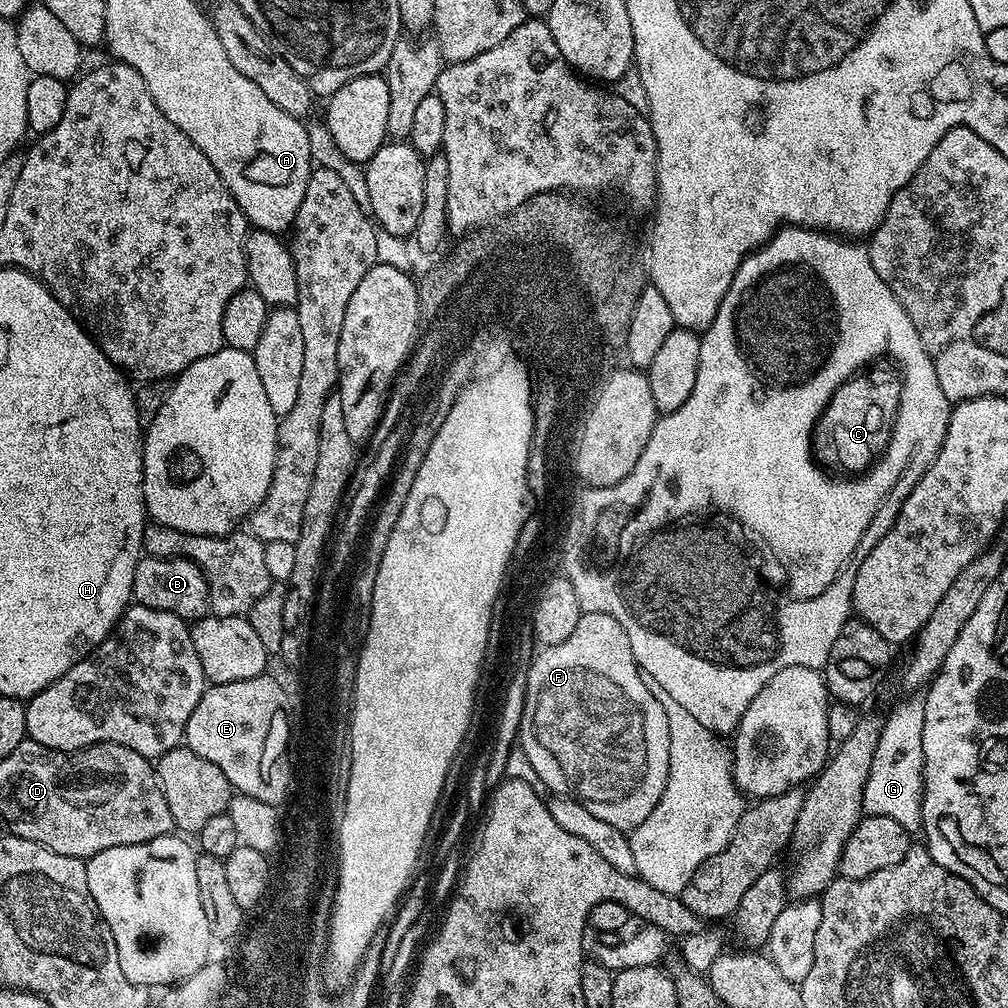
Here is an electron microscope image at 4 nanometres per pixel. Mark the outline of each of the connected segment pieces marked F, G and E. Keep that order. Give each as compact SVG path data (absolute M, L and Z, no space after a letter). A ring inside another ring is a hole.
M585 612L566 642L540 648L531 657L524 704L518 712L518 746L526 752L540 784L554 787L557 772L569 788L565 789L574 794L594 818L602 818L602 822L610 822L610 826L626 834L642 826L650 810L658 806L658 798L662 798L662 790L666 790L670 766L670 726L666 723L666 710L662 710L662 702L646 690L640 673L630 650L627 627L613 614Z
M908 694L901 704L892 708L892 713L883 717L878 738L878 750L874 750L874 762L870 762L870 778L866 778L864 791L864 810L869 816L894 818L908 833L912 834L921 827L922 798L924 797L924 755L922 754L922 726L926 722L924 696Z
M271 674L205 687L198 706L194 706L194 714L190 714L190 722L186 722L184 744L194 754L206 758L206 762L214 762L239 795L273 806L283 805L290 779L287 766L280 764L292 736L288 700L285 685Z

